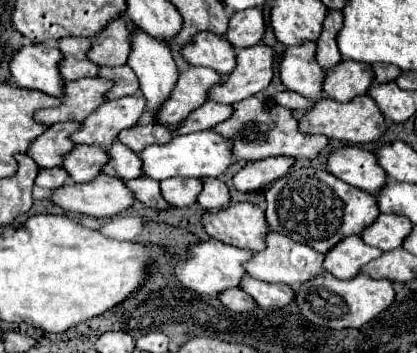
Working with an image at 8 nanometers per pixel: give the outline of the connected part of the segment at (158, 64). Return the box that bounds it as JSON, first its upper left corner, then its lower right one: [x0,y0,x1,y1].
[127,26,177,122]

